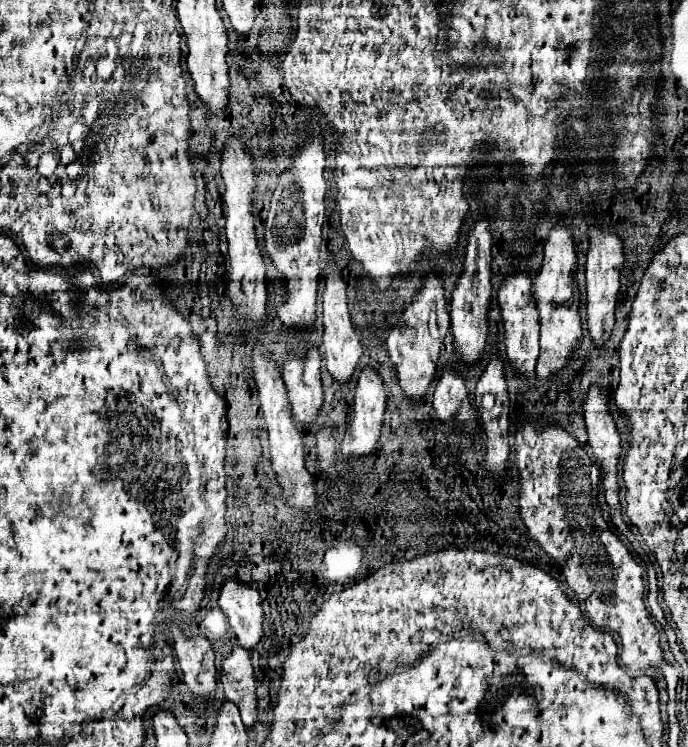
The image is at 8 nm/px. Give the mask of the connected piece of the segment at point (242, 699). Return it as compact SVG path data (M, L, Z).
M235 646L233 654L223 662L221 682L225 688L225 700L237 704L245 728L253 728L257 722L257 696L255 674L247 650Z

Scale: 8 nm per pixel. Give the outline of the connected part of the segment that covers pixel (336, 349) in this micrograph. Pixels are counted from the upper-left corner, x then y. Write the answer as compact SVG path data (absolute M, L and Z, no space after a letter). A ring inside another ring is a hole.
M329 268L327 280L325 280L325 292L323 292L323 356L325 356L325 368L331 374L333 380L345 384L351 380L359 358L363 354L363 346L357 334L357 328L353 326L347 310L347 292L345 292L345 280L335 268Z

